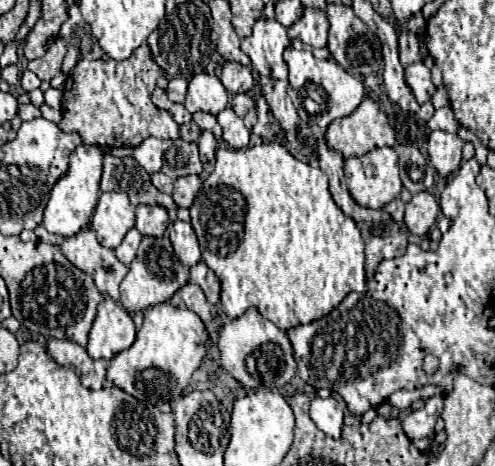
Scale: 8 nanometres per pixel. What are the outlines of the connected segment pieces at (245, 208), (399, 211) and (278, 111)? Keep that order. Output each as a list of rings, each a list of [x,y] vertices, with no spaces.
[[[279,143],[247,149],[219,147],[215,169],[203,181],[189,211],[203,261],[221,281],[221,305],[229,317],[241,317],[249,307],[255,307],[263,317],[287,331],[331,313],[347,293],[367,291],[361,233],[355,221],[343,215],[331,199],[327,173],[297,161]]]
[[[397,197],[397,199],[393,199],[385,209],[387,209],[387,213],[389,213],[395,221],[401,221],[401,219],[403,219],[403,213],[405,213],[405,203]]]
[[[261,77],[259,79],[259,93],[265,97],[269,109],[273,111],[273,115],[281,123],[281,127],[285,131],[295,131],[299,115],[287,95],[287,81],[273,79],[273,77]]]

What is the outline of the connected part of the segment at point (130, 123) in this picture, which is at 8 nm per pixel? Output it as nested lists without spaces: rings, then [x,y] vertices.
[[[147,45],[135,49],[131,57],[123,61],[87,61],[81,59],[69,73],[63,87],[63,121],[59,127],[67,133],[75,131],[81,135],[85,145],[107,145],[107,147],[137,147],[147,137],[177,139],[179,125],[175,119],[157,109],[151,101],[155,81],[161,77],[161,67],[151,59]]]

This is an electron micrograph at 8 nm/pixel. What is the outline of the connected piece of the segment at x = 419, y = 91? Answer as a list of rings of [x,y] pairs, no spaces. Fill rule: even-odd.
[[[417,61],[417,63],[411,63],[405,67],[405,81],[411,87],[411,91],[419,103],[429,101],[431,95],[435,93],[435,85],[431,81],[431,71],[425,67],[423,61]]]

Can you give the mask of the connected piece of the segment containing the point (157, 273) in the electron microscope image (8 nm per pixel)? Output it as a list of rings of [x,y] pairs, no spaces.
[[[143,237],[137,257],[129,265],[129,273],[121,283],[121,303],[129,313],[143,311],[155,303],[169,301],[171,295],[189,281],[189,271],[175,259],[171,241],[167,237]]]

